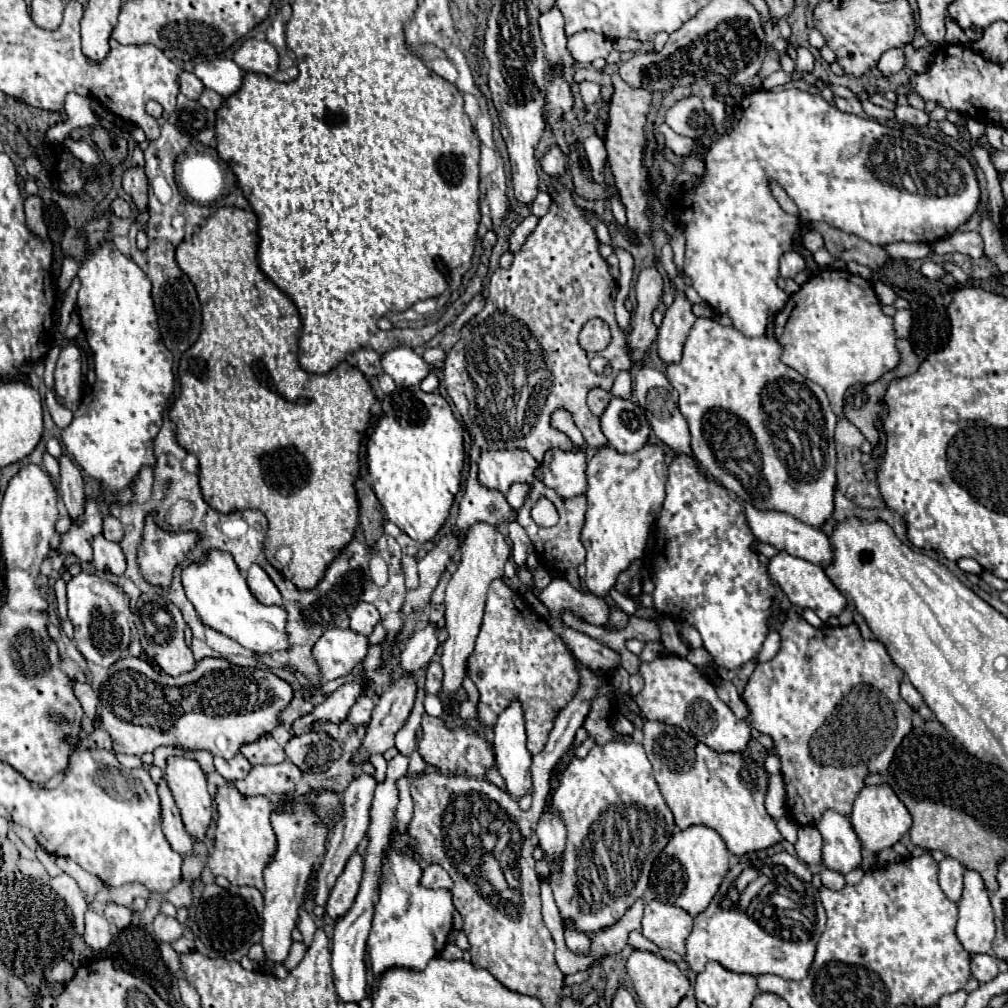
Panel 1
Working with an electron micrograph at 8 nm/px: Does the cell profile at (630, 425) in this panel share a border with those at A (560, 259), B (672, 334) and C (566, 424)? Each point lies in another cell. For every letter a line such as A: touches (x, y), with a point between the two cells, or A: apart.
A: touches (602, 431)
B: apart
C: apart

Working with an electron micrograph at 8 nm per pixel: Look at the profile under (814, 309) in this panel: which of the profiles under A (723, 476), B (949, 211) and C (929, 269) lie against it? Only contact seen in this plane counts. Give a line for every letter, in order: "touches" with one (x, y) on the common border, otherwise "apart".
A: touches (804, 376)
B: touches (778, 312)
C: apart

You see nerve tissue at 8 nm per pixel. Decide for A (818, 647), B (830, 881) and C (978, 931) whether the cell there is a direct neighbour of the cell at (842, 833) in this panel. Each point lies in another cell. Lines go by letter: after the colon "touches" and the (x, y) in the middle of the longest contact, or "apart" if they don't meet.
A: touches (834, 810)
B: touches (833, 869)
C: apart

